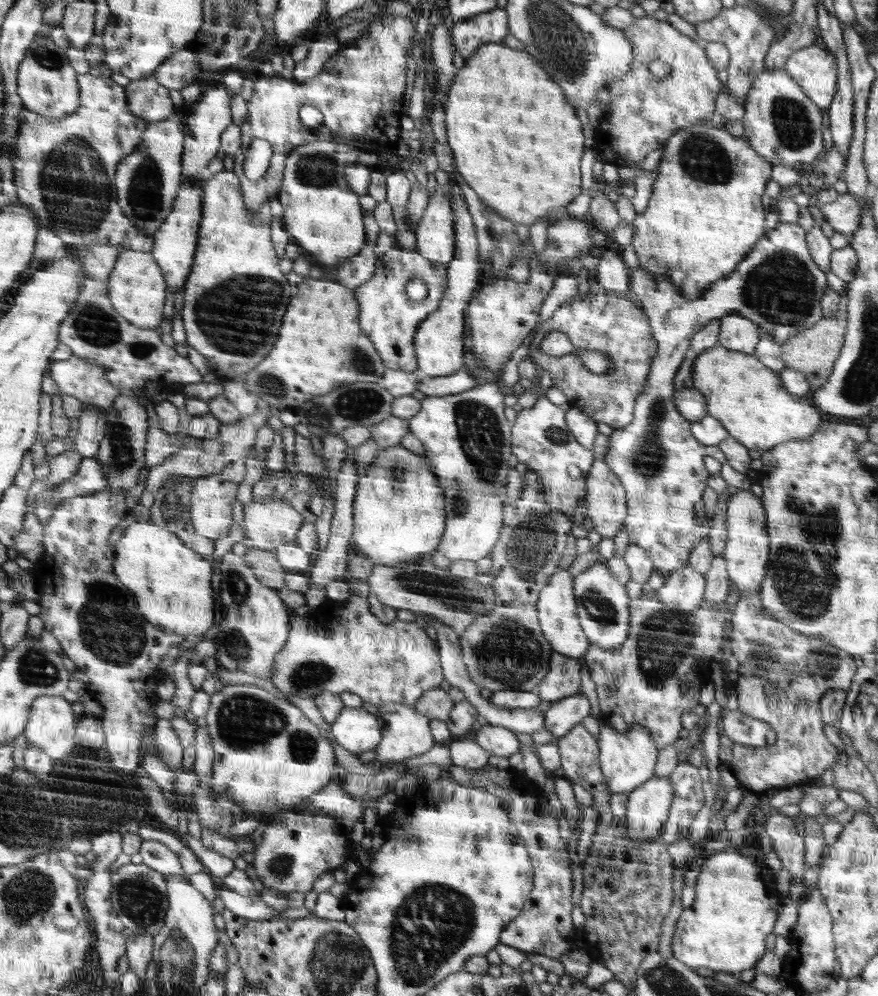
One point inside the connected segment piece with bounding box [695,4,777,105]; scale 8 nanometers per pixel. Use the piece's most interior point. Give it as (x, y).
(748, 35)

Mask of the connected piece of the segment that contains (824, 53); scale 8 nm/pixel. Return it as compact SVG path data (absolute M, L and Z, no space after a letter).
M820 44L795 50L783 66L812 101L827 112L838 92L836 56Z

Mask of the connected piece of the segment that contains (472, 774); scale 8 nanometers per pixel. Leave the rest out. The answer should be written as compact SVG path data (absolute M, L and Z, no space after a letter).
M452 765L449 772L452 775L451 778L458 784L483 788L500 798L500 805L518 829L518 834L526 845L530 862L533 866L533 887L529 898L524 902L520 915L513 918L512 922L509 922L500 933L499 944L516 947L518 950L524 951L527 954L538 953L554 958L563 966L563 974L582 980L588 974L589 966L580 961L568 958L568 952L574 949L574 946L572 946L572 940L574 940L574 932L572 932L574 930L574 924L572 924L572 918L570 918L570 912L572 912L572 898L570 898L570 894L572 894L572 872L570 872L566 843L562 842L562 838L558 834L558 819L552 818L550 814L540 814L540 812L536 814L536 796L526 790L526 780L524 780L524 788L522 788L522 784L520 784L522 774L520 772L517 773L510 769L498 770L498 768L490 765L479 770L468 770Z

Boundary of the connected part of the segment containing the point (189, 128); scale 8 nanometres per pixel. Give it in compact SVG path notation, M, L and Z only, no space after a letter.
M217 82L215 85L212 85L212 87L209 87L207 91L204 91L202 94L202 98L200 98L194 108L194 112L191 115L185 116L185 125L186 125L186 150L183 152L183 177L182 177L182 184L183 179L186 179L186 181L200 181L200 179L203 178L203 173L206 171L206 168L208 167L208 163L210 163L213 159L217 158L217 153L220 149L220 144L222 144L222 136L223 132L227 130L228 127L232 124L232 116L230 116L230 100L232 100L232 93L228 91L228 88L226 85L222 85L220 82Z

